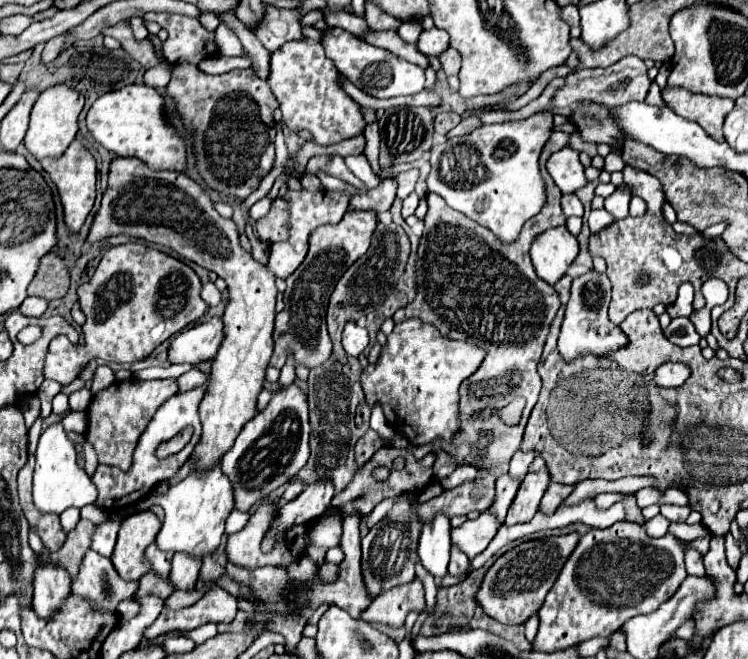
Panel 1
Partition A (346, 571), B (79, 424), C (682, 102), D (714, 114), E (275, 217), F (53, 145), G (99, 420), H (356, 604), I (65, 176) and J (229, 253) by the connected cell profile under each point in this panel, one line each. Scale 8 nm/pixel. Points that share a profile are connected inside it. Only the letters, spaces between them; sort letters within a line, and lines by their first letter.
A H
B
C D
E
F
G
I
J

